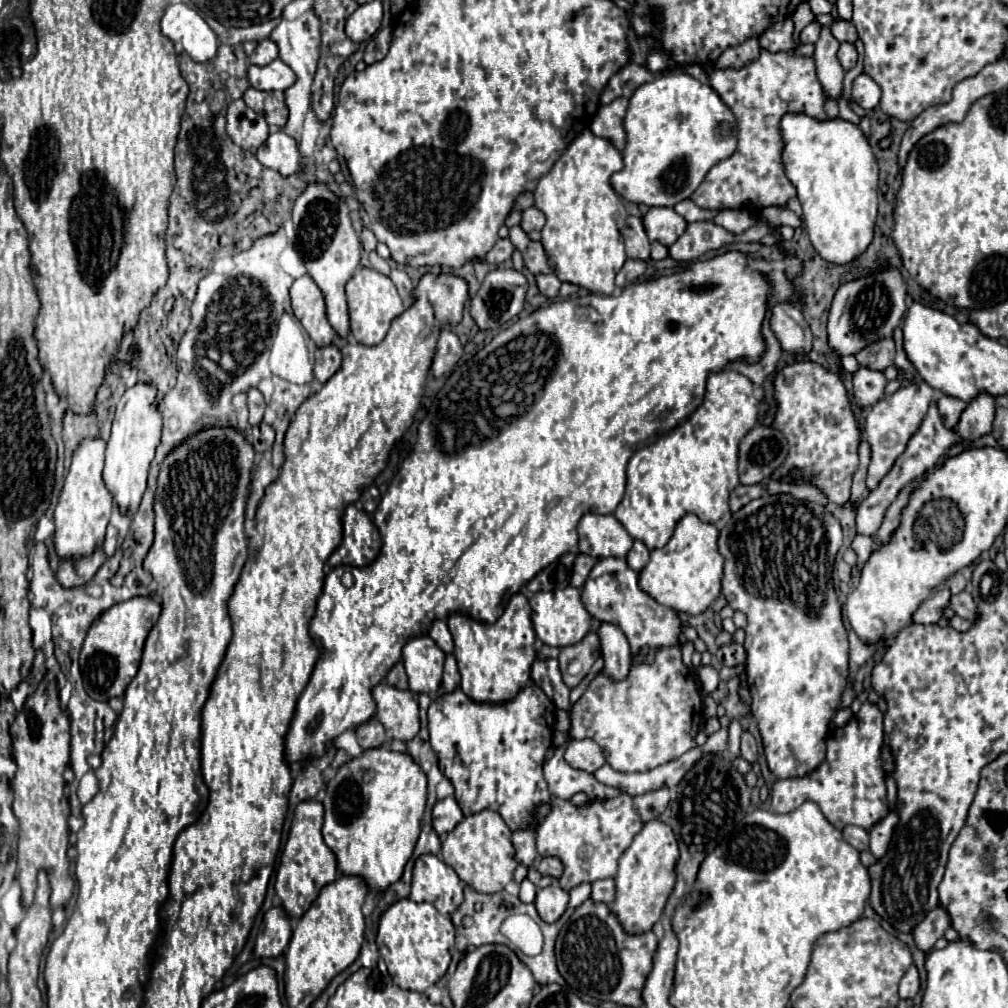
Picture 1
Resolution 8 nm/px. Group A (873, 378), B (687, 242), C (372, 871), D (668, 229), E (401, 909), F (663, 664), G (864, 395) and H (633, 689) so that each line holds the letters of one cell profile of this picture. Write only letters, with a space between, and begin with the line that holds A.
A G
B
C
D
E
F H

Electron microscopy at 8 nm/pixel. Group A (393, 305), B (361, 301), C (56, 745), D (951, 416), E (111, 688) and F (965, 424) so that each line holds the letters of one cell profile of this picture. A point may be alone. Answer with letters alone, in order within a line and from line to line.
A B
C
D
E
F

